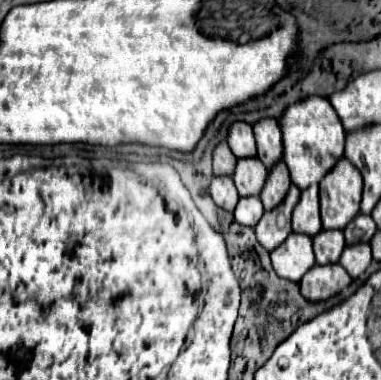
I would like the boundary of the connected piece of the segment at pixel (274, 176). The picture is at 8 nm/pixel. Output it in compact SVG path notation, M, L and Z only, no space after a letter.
M277 161L271 169L267 169L267 179L259 193L263 207L273 209L275 205L279 205L279 201L283 201L283 193L287 193L289 183L291 179L287 173L287 165L283 165L283 161Z

